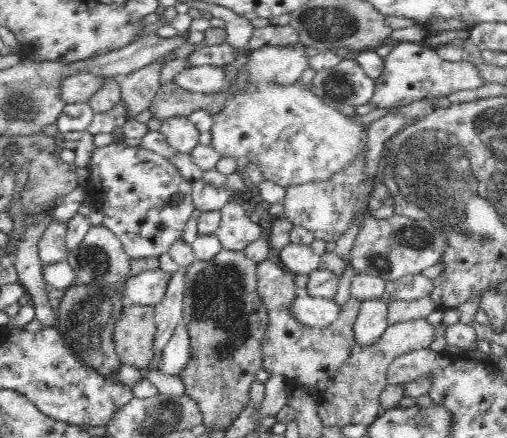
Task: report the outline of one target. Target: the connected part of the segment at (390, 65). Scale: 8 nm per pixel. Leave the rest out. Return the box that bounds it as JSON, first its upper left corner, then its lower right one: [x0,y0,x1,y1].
[367,42,485,109]

